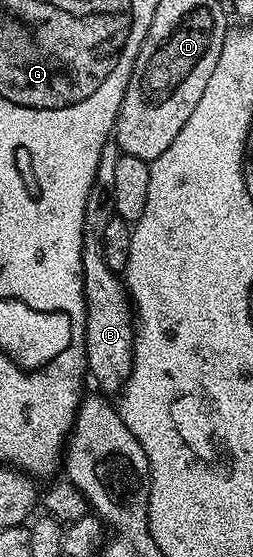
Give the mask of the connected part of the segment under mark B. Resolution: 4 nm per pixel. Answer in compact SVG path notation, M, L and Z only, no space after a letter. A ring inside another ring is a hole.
M110 139L102 147L94 183L86 199L86 215L82 223L82 283L84 284L84 302L86 303L86 359L87 372L96 380L101 394L119 394L132 373L134 343L136 342L136 319L132 299L121 278L106 263L102 255L102 239L106 235L106 226L114 216L114 166L120 158L120 144Z

